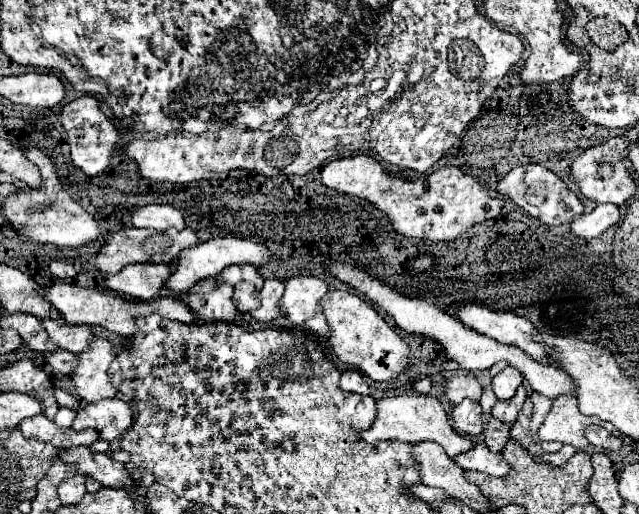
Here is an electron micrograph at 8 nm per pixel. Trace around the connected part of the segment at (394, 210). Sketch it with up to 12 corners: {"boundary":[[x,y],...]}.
{"boundary":[[365,154],[321,182],[375,204],[395,232],[437,242],[499,216],[503,198],[457,166],[417,180]]}

